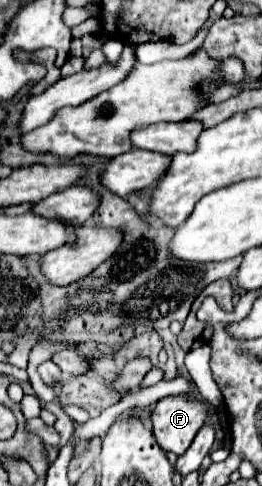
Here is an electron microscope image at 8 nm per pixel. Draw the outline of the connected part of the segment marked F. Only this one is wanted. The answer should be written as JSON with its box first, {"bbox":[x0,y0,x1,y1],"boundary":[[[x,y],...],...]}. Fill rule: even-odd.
{"bbox":[150,395,210,455],"boundary":[[[170,395],[160,399],[150,417],[158,445],[182,455],[206,423],[208,407],[210,403],[200,397],[188,399],[184,395]]]}

